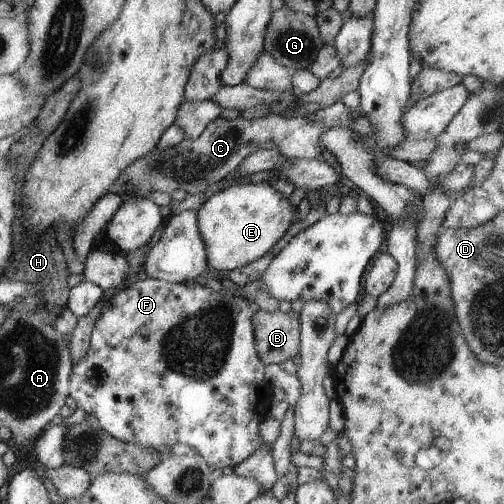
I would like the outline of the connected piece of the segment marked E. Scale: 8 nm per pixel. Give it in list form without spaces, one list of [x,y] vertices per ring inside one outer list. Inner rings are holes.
[[[238,182],[214,193],[196,210],[209,268],[233,273],[258,260],[286,234],[294,223],[296,210],[289,198],[285,198],[268,182]]]

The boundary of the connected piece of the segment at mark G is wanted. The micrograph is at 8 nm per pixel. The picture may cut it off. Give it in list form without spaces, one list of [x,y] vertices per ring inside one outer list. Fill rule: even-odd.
[[[288,7],[273,10],[263,42],[263,50],[270,53],[282,66],[293,71],[309,70],[310,64],[317,58],[319,50],[324,45],[315,17],[297,13]]]

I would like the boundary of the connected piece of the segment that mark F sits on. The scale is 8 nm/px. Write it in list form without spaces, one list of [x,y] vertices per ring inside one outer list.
[[[150,277],[146,280],[138,279],[127,289],[118,291],[104,306],[92,331],[88,352],[74,365],[69,394],[76,400],[78,407],[87,414],[94,414],[99,420],[99,426],[118,440],[157,451],[160,446],[174,446],[178,442],[184,442],[192,448],[192,453],[201,454],[202,458],[205,458],[212,471],[216,468],[234,468],[265,444],[260,437],[260,424],[267,417],[273,400],[273,387],[268,384],[265,377],[265,364],[259,357],[253,335],[252,315],[258,309],[259,306],[255,302],[235,297],[224,289],[217,292],[202,285],[174,284]]]

